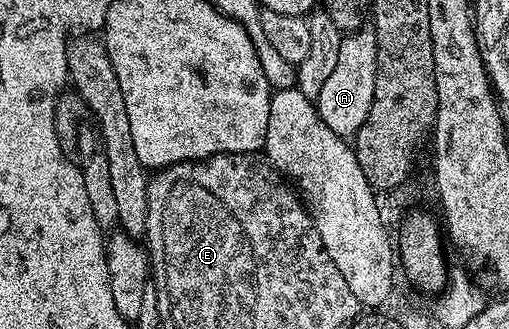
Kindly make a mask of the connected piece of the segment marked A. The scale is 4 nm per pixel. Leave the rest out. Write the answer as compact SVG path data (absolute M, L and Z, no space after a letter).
M362 28L341 37L337 67L326 80L316 99L316 110L323 123L332 132L347 138L355 137L362 124L368 121L370 105L374 102L374 85L377 80L377 36L375 30Z

